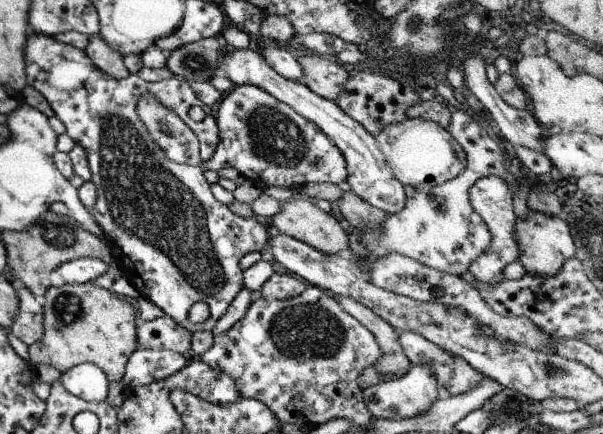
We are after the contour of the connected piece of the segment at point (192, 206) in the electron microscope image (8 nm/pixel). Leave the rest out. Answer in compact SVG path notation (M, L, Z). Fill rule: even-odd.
M28 31L23 55L26 85L36 89L46 99L54 116L63 123L64 133L85 152L91 172L90 180L96 187L96 200L89 213L100 227L105 243L111 250L112 261L119 267L121 275L135 287L139 296L154 303L177 325L191 333L199 330L211 332L215 322L227 311L243 286L239 260L245 254L261 251L268 244L272 231L254 217L238 216L225 204L215 200L199 166L185 166L168 160L152 140L143 122L139 121L136 103L141 96L151 96L164 108L173 111L197 137L203 161L211 157L219 143L211 109L203 106L187 82L182 83L175 78L146 82L137 74L116 80L95 67L84 50L58 42L53 36ZM193 105L203 107L203 121L193 122L189 119L187 111ZM199 301L207 304L209 315L203 322L195 323L189 319L189 312Z

